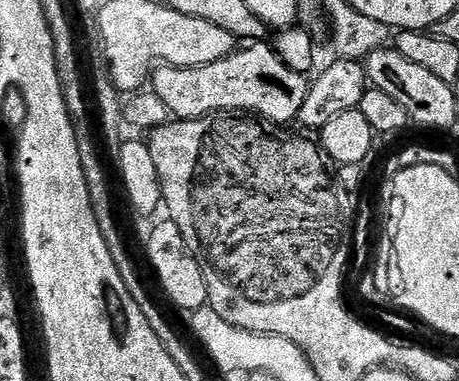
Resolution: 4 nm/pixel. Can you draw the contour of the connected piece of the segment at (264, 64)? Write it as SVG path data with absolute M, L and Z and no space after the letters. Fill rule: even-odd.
M255 41L244 49L236 49L228 59L213 61L200 67L169 67L159 65L154 68L149 79L149 87L157 97L165 103L165 109L176 120L206 119L216 113L251 113L256 111L260 120L271 123L295 123L301 113L301 105L305 105L305 97L309 86L307 75L297 73L283 64L280 52L275 51L263 41Z

